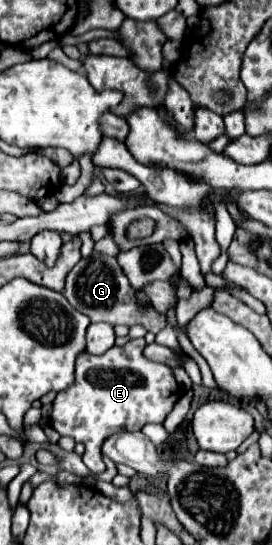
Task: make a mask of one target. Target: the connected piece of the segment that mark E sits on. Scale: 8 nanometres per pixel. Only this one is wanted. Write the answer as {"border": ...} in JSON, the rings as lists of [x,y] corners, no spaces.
{"border":[[[139,338],[122,348],[114,346],[103,356],[81,352],[77,356],[75,382],[53,400],[51,426],[61,436],[71,436],[75,442],[85,444],[83,462],[91,472],[101,472],[105,468],[101,460],[101,444],[105,436],[111,436],[113,432],[137,432],[147,422],[163,422],[183,392],[179,384],[173,382],[169,366],[141,356],[143,346],[145,340]]]}

